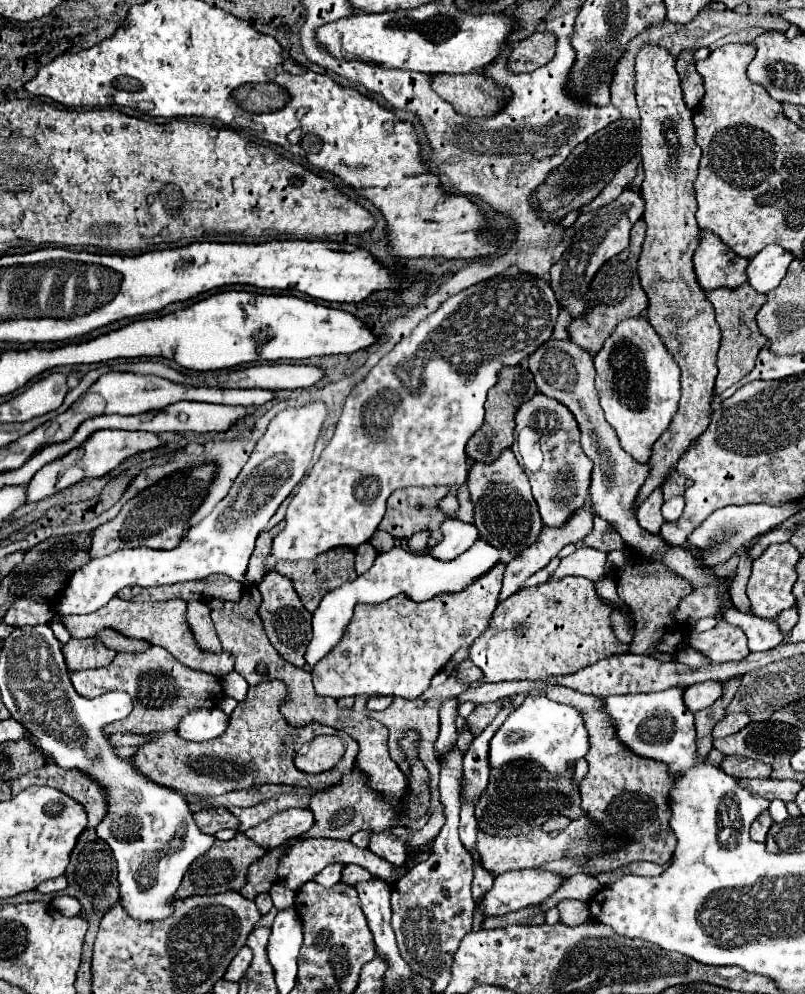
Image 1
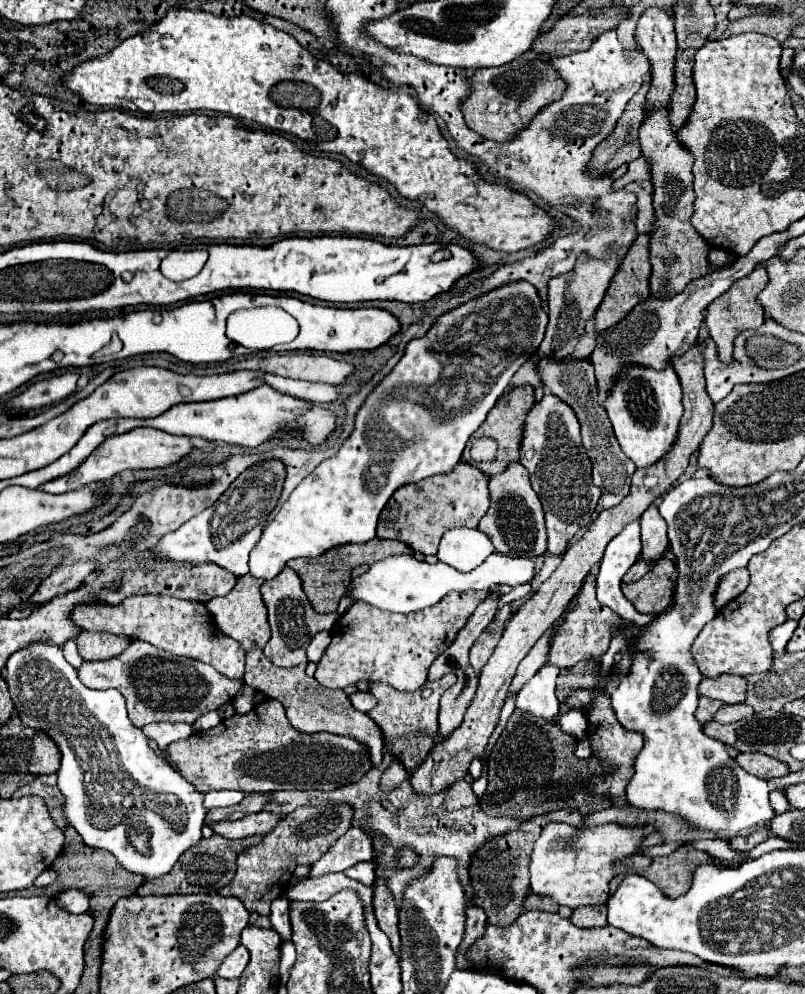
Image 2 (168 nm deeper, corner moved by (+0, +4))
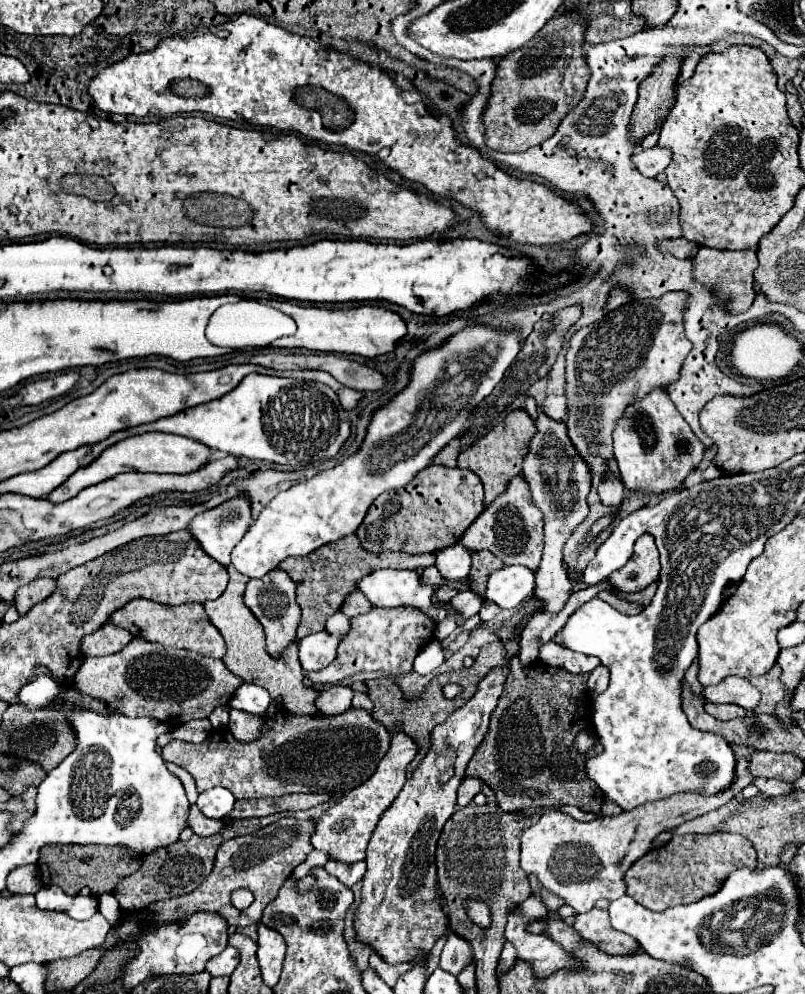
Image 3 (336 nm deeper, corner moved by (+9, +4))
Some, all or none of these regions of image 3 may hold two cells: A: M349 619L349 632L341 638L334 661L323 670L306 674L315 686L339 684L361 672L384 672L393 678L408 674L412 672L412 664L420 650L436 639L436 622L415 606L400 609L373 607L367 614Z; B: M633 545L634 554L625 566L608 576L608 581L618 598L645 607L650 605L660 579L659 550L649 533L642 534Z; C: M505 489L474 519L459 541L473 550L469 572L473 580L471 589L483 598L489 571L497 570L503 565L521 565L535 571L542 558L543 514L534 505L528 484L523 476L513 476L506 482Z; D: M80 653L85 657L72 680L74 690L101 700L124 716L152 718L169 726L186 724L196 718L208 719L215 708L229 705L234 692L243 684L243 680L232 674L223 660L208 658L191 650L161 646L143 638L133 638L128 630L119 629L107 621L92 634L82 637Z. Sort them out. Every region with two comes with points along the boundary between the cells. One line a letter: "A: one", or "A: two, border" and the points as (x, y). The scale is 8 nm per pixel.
A: one
B: two, border (657, 582), (652, 581), (646, 587), (636, 591), (624, 591), (619, 588), (612, 590)
C: two, border (473, 551), (487, 549), (493, 552), (503, 564)
D: two, border (132, 637), (114, 653), (85, 657)

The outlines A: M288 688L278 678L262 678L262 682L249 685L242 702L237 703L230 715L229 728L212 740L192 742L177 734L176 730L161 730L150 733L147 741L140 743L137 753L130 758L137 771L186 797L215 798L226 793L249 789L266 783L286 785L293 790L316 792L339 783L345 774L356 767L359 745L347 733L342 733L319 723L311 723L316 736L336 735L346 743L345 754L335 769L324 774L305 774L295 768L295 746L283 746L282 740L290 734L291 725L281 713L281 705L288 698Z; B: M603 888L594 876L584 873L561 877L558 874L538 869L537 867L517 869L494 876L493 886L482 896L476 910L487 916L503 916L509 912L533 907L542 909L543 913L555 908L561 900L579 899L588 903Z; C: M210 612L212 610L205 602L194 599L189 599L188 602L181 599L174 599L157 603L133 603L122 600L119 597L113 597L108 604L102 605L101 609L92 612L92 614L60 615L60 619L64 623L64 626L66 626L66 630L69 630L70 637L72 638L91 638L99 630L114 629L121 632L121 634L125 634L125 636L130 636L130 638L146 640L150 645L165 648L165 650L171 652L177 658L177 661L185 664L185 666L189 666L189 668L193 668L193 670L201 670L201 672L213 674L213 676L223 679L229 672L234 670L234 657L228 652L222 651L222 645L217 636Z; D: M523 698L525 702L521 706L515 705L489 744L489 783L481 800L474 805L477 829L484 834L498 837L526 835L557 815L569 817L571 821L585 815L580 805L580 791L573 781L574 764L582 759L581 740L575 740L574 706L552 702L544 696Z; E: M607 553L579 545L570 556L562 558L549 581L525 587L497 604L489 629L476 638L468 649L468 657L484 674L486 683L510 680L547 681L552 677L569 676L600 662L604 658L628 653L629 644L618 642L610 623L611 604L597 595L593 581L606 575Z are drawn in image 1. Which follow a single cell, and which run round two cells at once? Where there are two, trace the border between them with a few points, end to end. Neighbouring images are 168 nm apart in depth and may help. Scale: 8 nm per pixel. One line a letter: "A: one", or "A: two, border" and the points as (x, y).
A: one
B: two, border (564, 878), (549, 895), (536, 904)
C: two, border (186, 602), (185, 621), (195, 644), (205, 652), (218, 653), (222, 651)
D: two, border (572, 768), (562, 775), (555, 776), (544, 771), (536, 763), (518, 759), (490, 770)
E: two, border (550, 579), (573, 574), (586, 577), (592, 581)

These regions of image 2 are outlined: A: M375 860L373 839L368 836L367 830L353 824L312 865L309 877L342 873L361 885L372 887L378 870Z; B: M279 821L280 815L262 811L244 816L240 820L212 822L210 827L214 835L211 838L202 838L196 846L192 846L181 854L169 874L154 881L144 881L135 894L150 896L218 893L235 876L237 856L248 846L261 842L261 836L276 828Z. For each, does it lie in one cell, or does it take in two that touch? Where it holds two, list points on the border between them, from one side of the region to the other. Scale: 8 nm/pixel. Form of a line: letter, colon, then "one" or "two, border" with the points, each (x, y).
A: two, border (374, 861), (358, 861), (341, 872)
B: two, border (214, 835), (218, 834), (228, 838), (247, 837), (252, 834), (260, 836)

